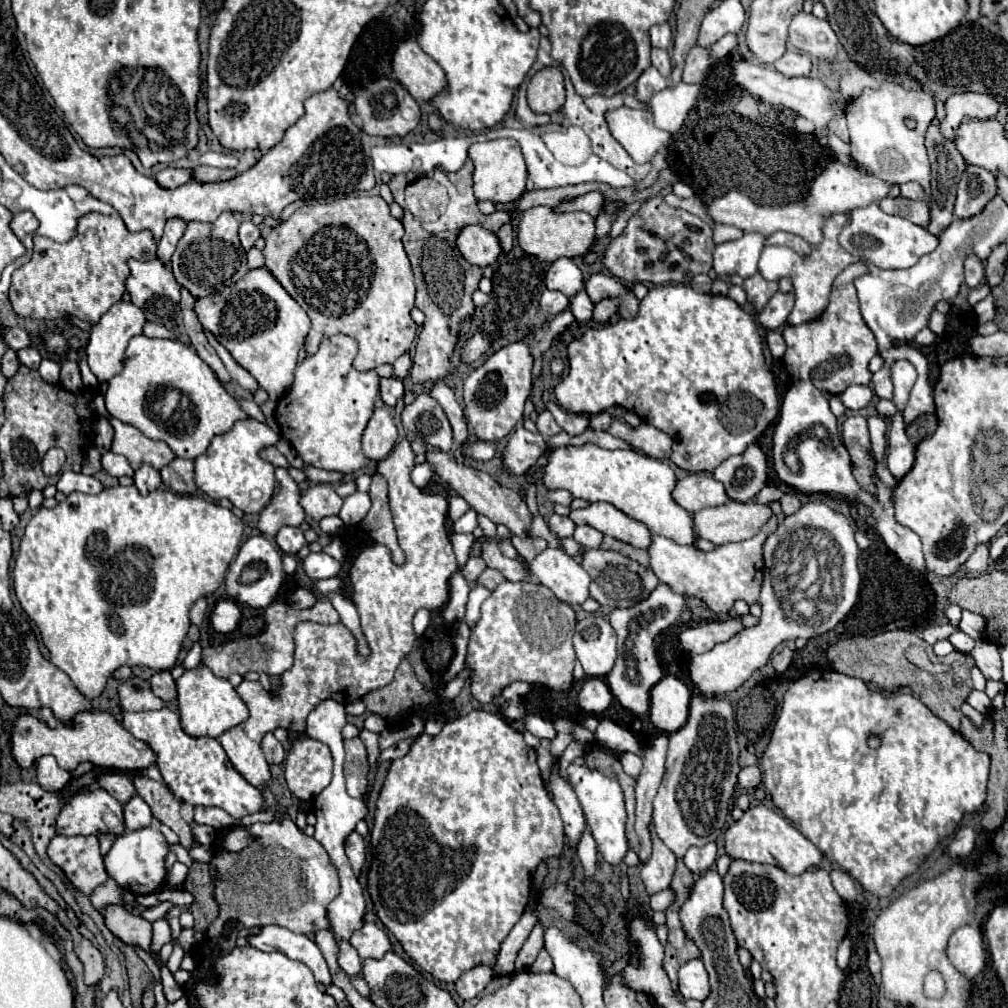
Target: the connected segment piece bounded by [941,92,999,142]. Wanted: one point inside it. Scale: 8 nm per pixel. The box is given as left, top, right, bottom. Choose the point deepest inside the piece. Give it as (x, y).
(958, 107)

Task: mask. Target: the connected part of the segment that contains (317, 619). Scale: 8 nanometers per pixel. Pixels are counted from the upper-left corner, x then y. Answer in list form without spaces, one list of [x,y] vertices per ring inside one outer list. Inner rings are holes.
[[[321,598],[313,608],[309,610],[295,610],[283,602],[273,602],[267,612],[265,612],[265,622],[267,630],[261,636],[255,638],[237,638],[231,642],[225,642],[223,646],[209,646],[203,648],[203,662],[207,664],[209,670],[213,670],[215,676],[219,678],[229,678],[233,672],[245,676],[247,672],[265,672],[269,676],[281,676],[293,666],[293,652],[295,652],[295,642],[293,642],[293,632],[299,622],[315,622],[315,624],[337,624],[339,614],[327,602]]]

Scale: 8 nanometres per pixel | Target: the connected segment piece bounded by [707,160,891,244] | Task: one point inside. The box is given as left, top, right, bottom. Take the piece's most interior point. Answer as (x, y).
(839, 188)

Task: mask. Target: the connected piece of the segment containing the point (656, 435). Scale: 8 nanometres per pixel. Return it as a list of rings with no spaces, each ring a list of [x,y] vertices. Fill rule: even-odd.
[[[613,420],[609,424],[607,432],[625,440],[625,442],[629,442],[631,446],[641,448],[651,458],[657,458],[657,460],[669,460],[671,458],[673,440],[665,432],[661,432],[659,428],[655,428],[647,422],[641,422],[641,426],[633,428],[627,422]]]

